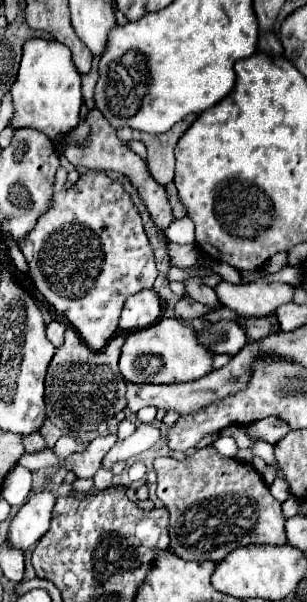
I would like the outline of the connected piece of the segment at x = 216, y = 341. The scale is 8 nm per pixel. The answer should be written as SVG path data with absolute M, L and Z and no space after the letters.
M229 319L207 323L203 329L197 329L197 339L211 353L215 353L215 355L225 353L231 357L237 355L243 349L243 345L247 343L245 331Z

